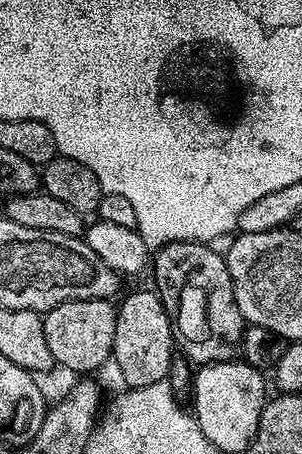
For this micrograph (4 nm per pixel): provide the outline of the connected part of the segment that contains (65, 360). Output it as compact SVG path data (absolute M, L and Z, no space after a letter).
M82 298L72 302L63 302L54 306L42 315L45 328L45 341L49 344L49 352L53 352L56 363L71 368L79 376L91 376L113 357L113 336L117 332L117 310L108 299Z

